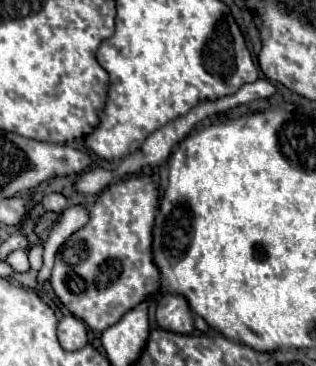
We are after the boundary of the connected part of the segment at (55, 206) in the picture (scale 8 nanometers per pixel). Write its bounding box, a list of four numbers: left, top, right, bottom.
[42,192,66,212]

